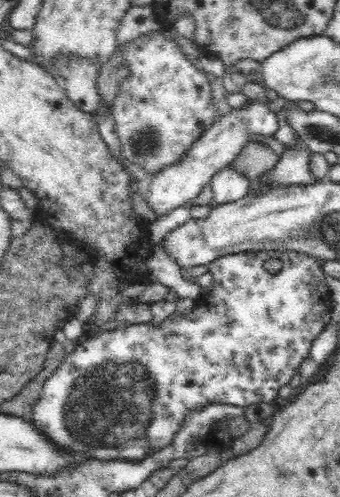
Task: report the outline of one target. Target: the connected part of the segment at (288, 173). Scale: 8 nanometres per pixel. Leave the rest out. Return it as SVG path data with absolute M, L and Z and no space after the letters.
M297 140L299 149L286 149L281 155L279 163L274 169L275 179L281 182L281 185L305 185L315 186L321 181L310 170L311 151Z

